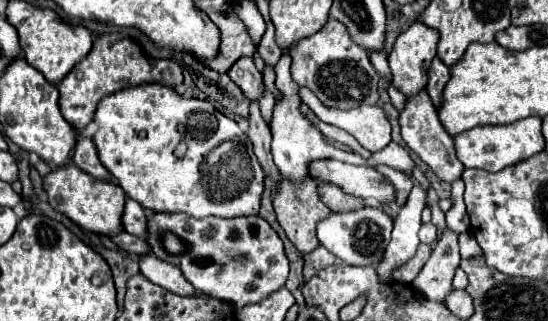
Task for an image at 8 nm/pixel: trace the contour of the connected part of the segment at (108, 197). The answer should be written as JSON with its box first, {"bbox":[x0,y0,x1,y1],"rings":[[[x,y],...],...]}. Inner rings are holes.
{"bbox":[44,164,126,236],"rings":[[[68,164],[64,168],[54,168],[46,178],[44,178],[44,188],[48,194],[48,202],[54,210],[66,214],[72,222],[82,226],[88,232],[100,234],[100,236],[116,236],[122,232],[122,212],[124,212],[124,202],[126,194],[118,184],[112,182],[98,182],[86,172],[80,172],[74,164]]]}

